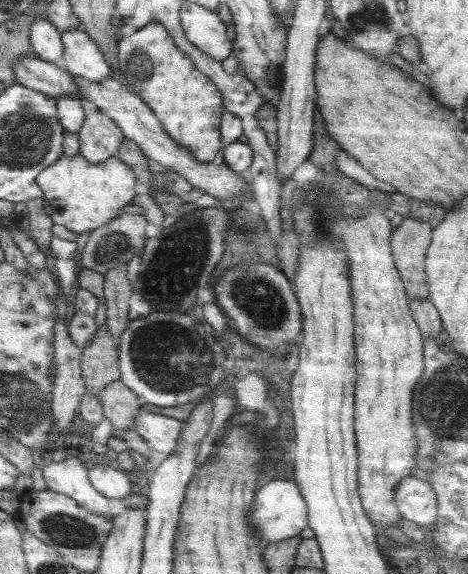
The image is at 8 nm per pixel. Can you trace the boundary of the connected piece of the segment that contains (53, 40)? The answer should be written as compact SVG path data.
M37 19L29 27L29 49L33 57L59 65L61 55L63 55L61 31L57 31L47 19Z

